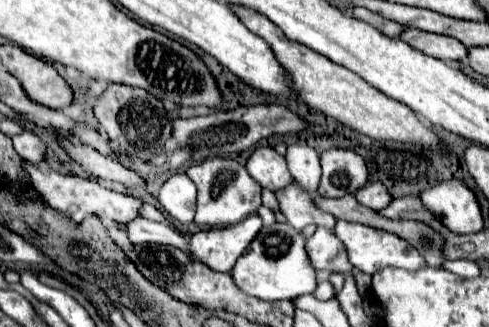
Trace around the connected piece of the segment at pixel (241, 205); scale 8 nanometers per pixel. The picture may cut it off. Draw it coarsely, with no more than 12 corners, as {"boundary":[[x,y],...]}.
{"boundary":[[237,160],[187,170],[195,222],[231,226],[257,212],[261,186]]}

